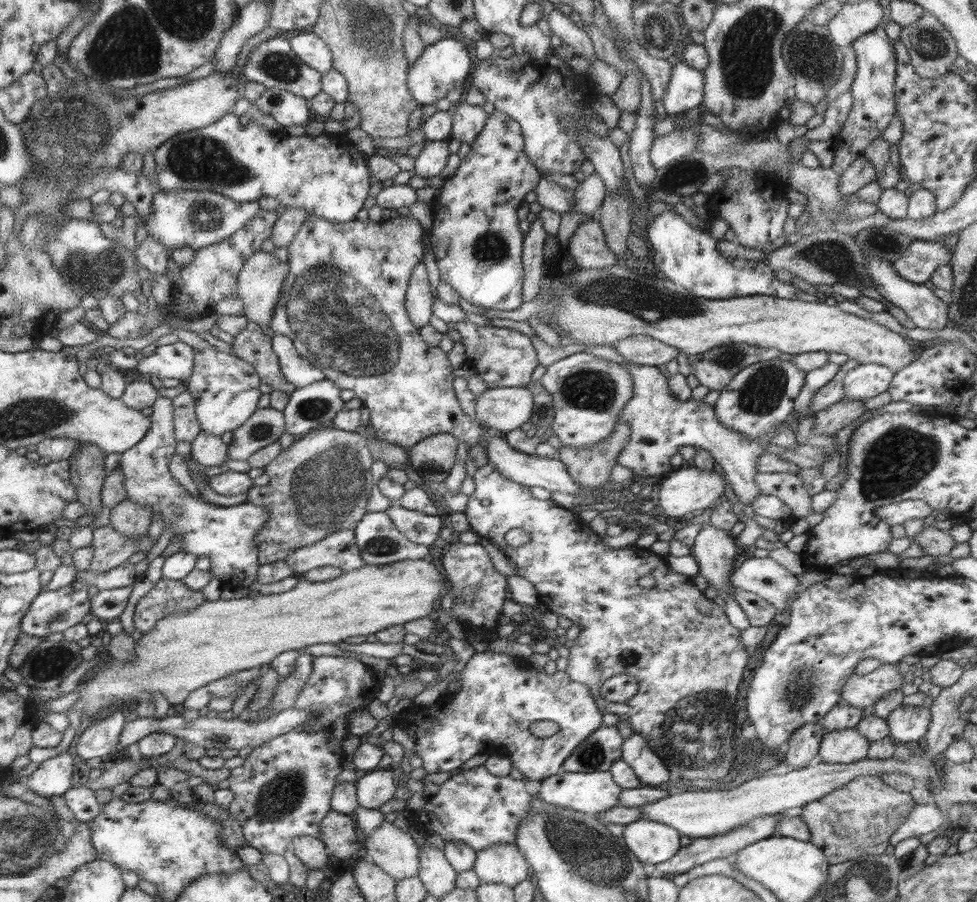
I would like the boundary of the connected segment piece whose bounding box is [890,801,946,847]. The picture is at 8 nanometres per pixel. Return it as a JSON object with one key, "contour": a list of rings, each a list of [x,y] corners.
{"contour":[[[931,801],[927,804],[917,804],[903,820],[903,823],[893,831],[890,844],[894,847],[897,842],[901,842],[905,838],[918,837],[921,834],[937,830],[941,827],[945,814],[941,813]]]}

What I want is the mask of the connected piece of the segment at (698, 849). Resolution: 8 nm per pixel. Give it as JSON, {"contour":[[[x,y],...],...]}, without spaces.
{"contour":[[[783,814],[759,816],[758,818],[753,818],[727,831],[726,833],[705,838],[694,838],[688,845],[679,848],[679,850],[677,850],[677,852],[673,854],[669,860],[655,864],[653,868],[651,868],[651,872],[647,874],[647,877],[673,877],[682,873],[688,873],[688,870],[693,868],[693,866],[699,866],[699,864],[703,864],[703,862],[709,862],[709,860],[715,860],[715,858],[730,859],[730,857],[732,857],[740,848],[743,848],[752,842],[757,842],[758,840],[773,836],[773,832],[775,832],[775,824],[777,824],[777,822],[783,818]]]}

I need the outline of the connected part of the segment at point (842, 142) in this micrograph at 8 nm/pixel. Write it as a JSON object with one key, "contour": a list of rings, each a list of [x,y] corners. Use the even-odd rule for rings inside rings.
{"contour":[[[878,25],[871,32],[858,36],[851,42],[850,48],[856,55],[856,74],[848,88],[853,97],[853,104],[839,132],[831,138],[833,162],[830,167],[838,175],[851,161],[862,155],[873,139],[882,134],[895,113],[893,82],[896,74],[896,57],[892,41],[885,35],[883,26]]]}

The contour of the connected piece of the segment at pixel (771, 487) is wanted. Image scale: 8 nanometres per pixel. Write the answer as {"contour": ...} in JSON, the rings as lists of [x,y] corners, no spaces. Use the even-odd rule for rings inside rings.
{"contour":[[[790,472],[755,473],[755,484],[759,492],[780,498],[787,505],[791,518],[806,519],[811,512],[811,497],[803,488],[803,482]]]}

